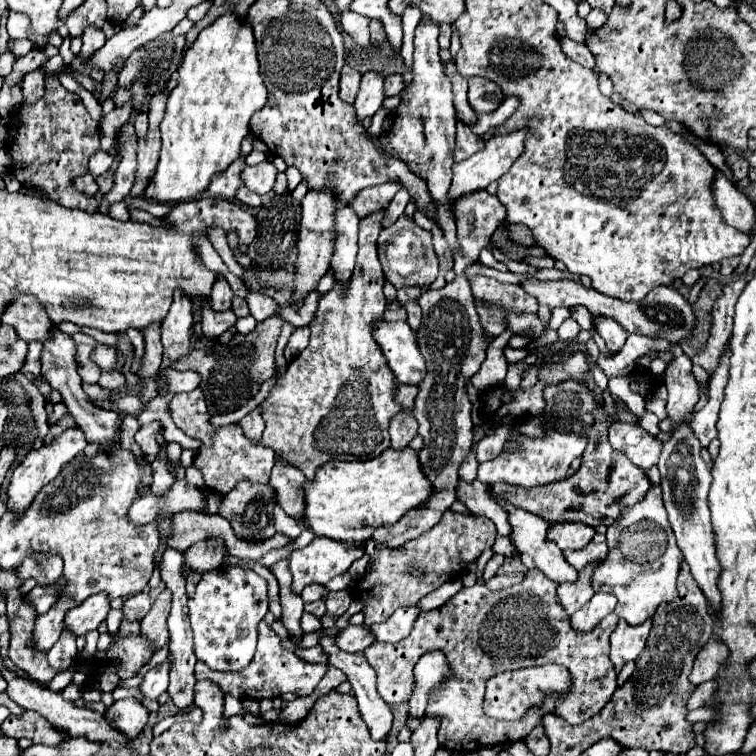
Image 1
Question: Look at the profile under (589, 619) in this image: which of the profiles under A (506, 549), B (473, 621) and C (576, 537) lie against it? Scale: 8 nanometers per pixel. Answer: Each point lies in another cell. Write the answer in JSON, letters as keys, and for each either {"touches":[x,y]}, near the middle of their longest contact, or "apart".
{"A":"apart","B":{"touches":[589,629]},"C":"apart"}

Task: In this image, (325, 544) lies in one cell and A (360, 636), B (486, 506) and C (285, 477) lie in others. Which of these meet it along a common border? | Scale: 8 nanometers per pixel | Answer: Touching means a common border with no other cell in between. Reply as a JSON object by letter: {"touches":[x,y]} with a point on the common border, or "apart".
{"A":"apart","B":"apart","C":"apart"}

